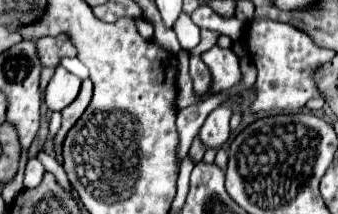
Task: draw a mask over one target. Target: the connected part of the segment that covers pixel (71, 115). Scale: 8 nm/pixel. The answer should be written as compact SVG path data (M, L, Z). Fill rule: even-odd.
M87 78L87 80L83 80L83 84L81 84L81 90L79 90L79 96L67 106L67 108L63 108L61 110L61 114L63 114L63 124L61 124L61 130L57 132L57 136L55 136L55 150L57 150L57 162L61 164L61 142L63 142L63 138L65 138L65 134L69 132L69 128L81 118L81 114L85 112L85 108L87 108L87 104L89 104L89 100L91 100L91 92L93 92L93 86L91 86L91 80Z

